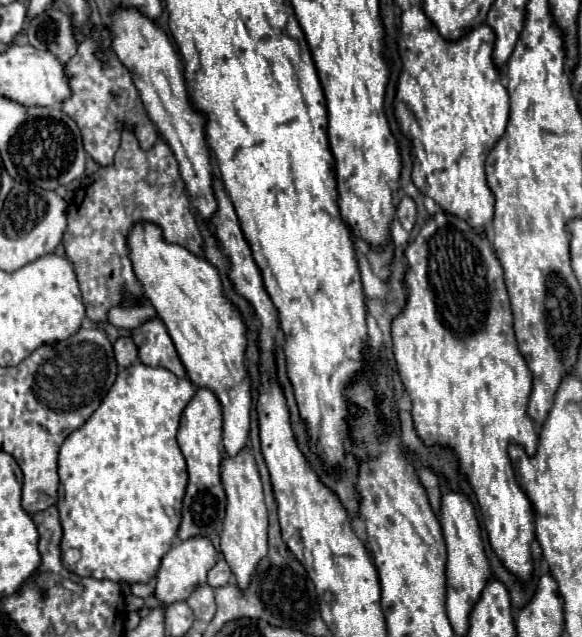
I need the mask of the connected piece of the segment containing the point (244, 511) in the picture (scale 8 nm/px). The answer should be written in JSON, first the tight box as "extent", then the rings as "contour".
{"extent":[221,448,267,588],"contour":[[[243,448],[235,456],[225,456],[221,460],[221,480],[227,492],[227,516],[221,532],[221,552],[235,574],[237,586],[243,588],[247,586],[257,562],[267,554],[267,508],[251,448]]]}

